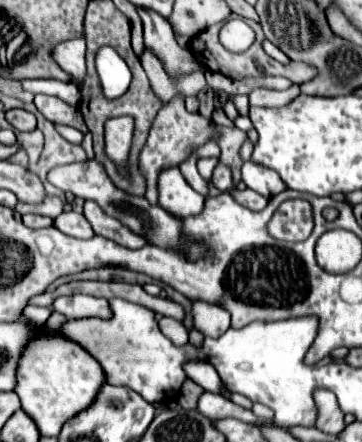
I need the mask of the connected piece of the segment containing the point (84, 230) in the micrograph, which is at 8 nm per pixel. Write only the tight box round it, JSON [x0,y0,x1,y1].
[54,211,94,239]

